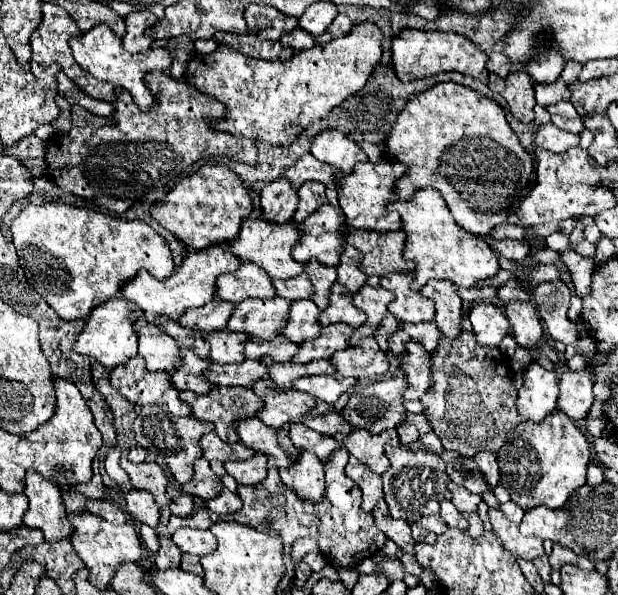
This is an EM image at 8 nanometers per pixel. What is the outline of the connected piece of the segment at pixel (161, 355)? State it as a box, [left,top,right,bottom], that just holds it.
[134,319,182,373]

